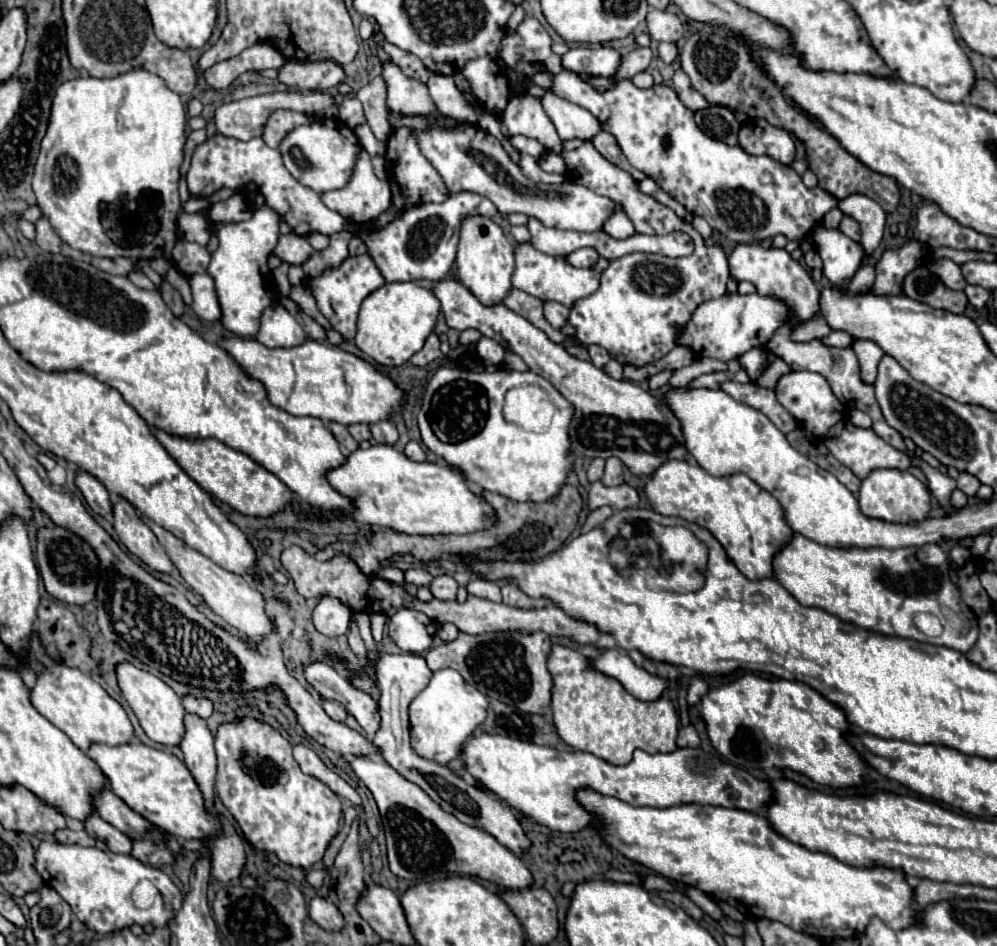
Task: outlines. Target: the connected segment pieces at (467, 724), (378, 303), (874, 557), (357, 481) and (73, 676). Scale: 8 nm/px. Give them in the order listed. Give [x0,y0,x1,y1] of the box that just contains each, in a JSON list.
[[410,669,488,763],[356,283,440,367],[774,533,978,653],[328,445,496,535],[30,665,136,751]]

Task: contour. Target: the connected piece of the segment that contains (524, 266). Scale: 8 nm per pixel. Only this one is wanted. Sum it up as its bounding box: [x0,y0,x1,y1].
[512,243,600,309]

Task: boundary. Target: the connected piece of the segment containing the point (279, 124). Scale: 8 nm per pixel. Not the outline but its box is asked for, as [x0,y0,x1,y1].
[264,111,312,149]

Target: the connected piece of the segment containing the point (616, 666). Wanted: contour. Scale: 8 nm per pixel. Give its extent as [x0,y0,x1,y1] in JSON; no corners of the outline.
[592,649,668,701]

